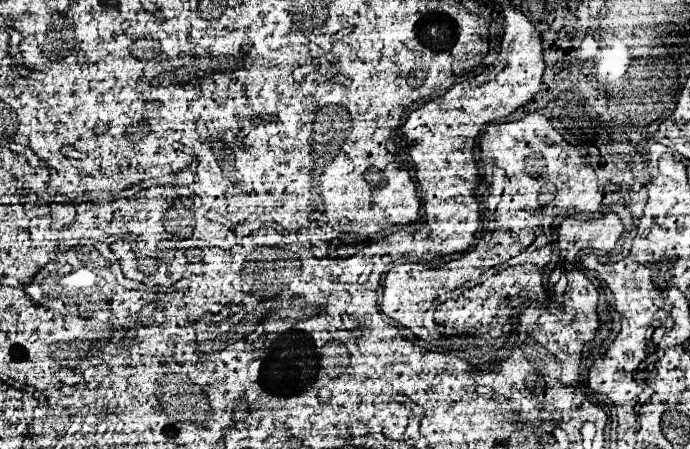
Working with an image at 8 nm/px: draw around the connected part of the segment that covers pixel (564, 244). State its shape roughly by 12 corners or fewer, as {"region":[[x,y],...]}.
{"region":[[615,212],[565,218],[555,230],[561,252],[609,252],[623,232]]}

